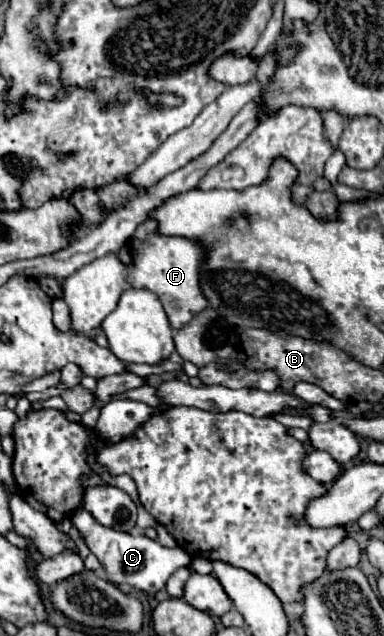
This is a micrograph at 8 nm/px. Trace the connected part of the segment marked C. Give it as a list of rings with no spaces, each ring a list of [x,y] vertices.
[[[78,509],[72,515],[72,523],[82,533],[88,549],[104,565],[108,579],[116,585],[132,585],[144,593],[158,593],[176,569],[190,565],[190,555],[182,547],[168,549],[162,547],[158,541],[148,539],[146,535],[130,535],[130,533],[108,529],[104,525],[98,525],[94,517],[90,517],[90,513],[86,513],[84,509]]]

